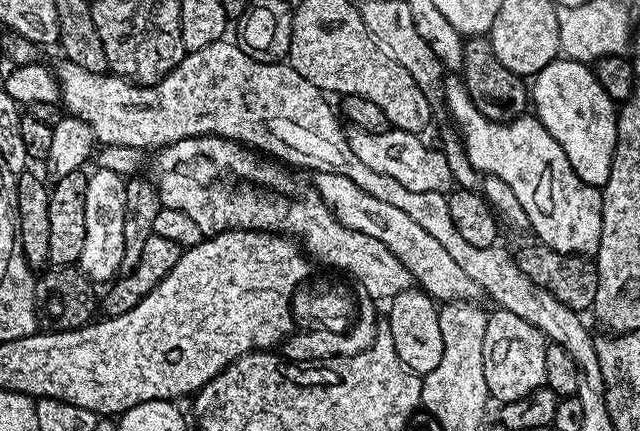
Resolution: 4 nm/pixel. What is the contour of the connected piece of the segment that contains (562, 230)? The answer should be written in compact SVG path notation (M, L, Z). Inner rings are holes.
M455 74L448 75L444 79L441 100L442 103L447 103L448 114L455 119L455 124L459 127L457 135L463 141L463 149L471 165L475 167L476 172L490 174L494 179L505 182L509 190L517 194L517 202L521 202L525 210L530 231L535 231L534 239L546 248L552 248L558 252L594 257L601 242L602 191L591 184L581 182L581 178L577 178L573 166L569 166L569 158L565 158L565 150L561 150L553 134L545 130L541 121L531 114L521 115L516 120L509 121L508 124L498 124L485 118L485 114L481 114L481 110L473 106L462 79Z

